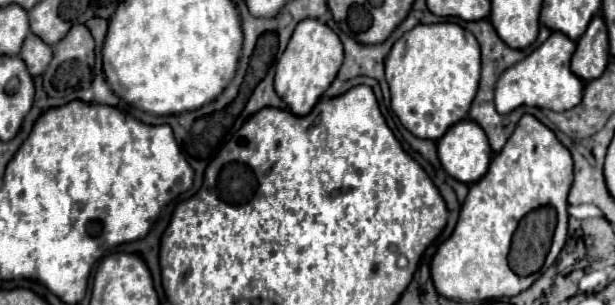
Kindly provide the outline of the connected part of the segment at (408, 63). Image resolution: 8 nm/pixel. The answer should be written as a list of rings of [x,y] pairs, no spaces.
[[[457,23],[413,27],[393,45],[385,63],[393,111],[415,137],[431,141],[441,139],[447,127],[467,117],[477,93],[479,73],[481,55],[477,39]]]

